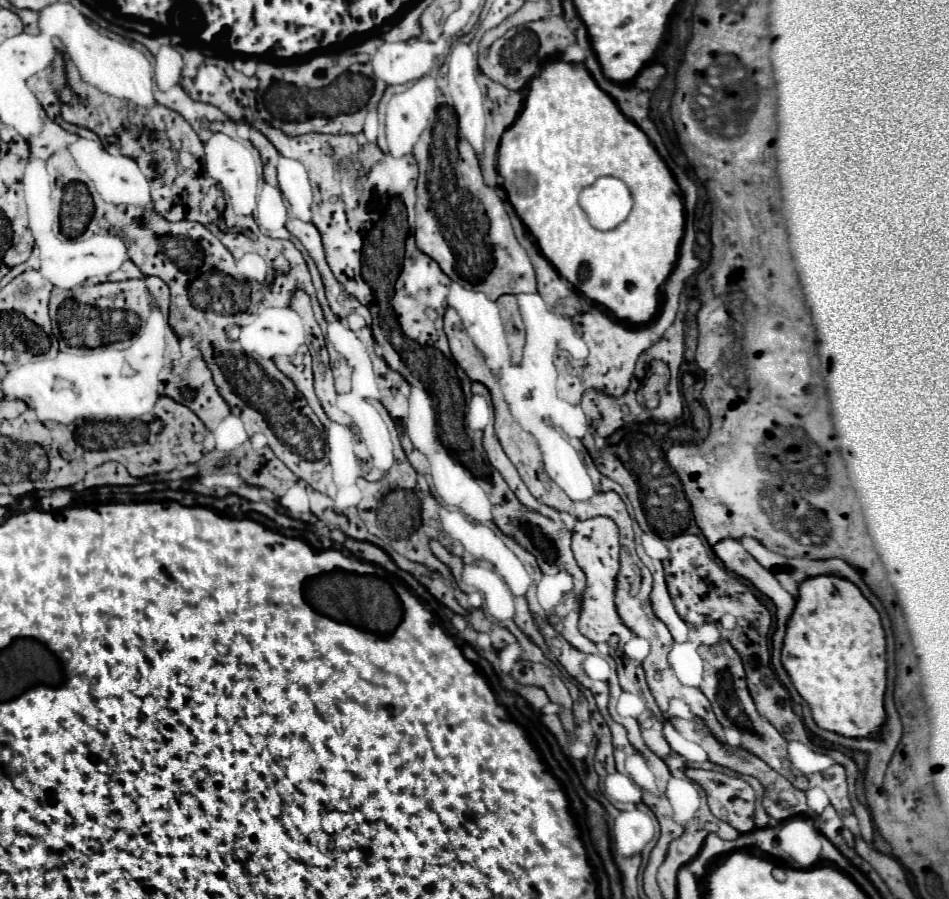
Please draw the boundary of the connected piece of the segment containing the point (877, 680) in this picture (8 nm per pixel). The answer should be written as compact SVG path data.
M820 577L806 579L800 587L794 615L788 621L788 631L782 649L782 665L788 671L794 687L812 709L818 727L850 739L878 737L888 715L884 709L886 697L886 639L878 611L864 599L860 589L846 579Z

